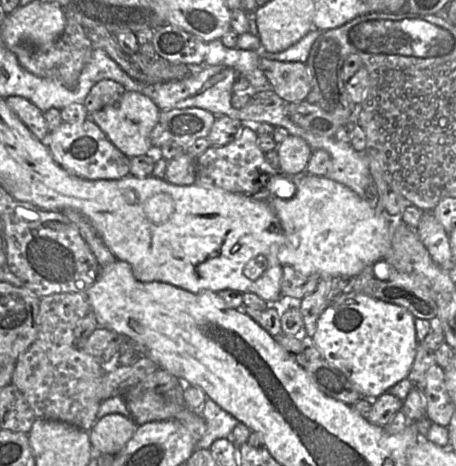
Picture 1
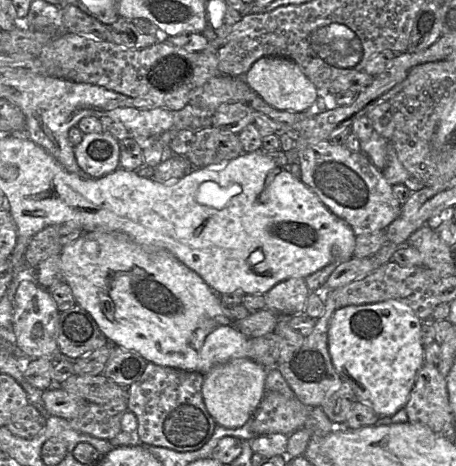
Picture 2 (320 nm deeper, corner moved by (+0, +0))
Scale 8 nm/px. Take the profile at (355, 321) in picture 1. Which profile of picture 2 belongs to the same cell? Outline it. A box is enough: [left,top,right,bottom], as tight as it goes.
[328,300,424,417]

